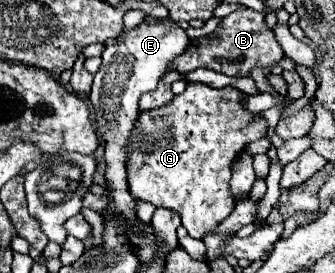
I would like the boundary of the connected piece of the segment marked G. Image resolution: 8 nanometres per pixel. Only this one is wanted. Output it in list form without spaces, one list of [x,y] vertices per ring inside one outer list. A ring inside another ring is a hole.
[[[188,82],[186,84],[186,90],[178,96],[174,96],[168,104],[160,106],[160,108],[154,108],[154,110],[148,110],[148,112],[140,112],[138,118],[136,118],[136,124],[134,124],[134,130],[132,130],[132,136],[130,136],[130,144],[126,146],[126,180],[128,180],[128,190],[134,198],[138,200],[146,200],[146,202],[152,202],[154,206],[164,206],[164,208],[170,208],[174,212],[178,212],[182,216],[182,226],[188,230],[188,234],[192,238],[204,238],[204,232],[212,232],[212,228],[216,228],[216,224],[220,224],[220,220],[224,220],[232,208],[236,206],[232,194],[230,194],[230,176],[232,176],[232,162],[234,158],[254,140],[266,136],[268,132],[268,120],[262,116],[262,112],[254,114],[250,112],[246,106],[244,106],[244,96],[246,92],[234,88],[234,86],[224,86],[224,88],[214,88],[214,86],[208,86],[208,84],[200,84],[200,82]]]

